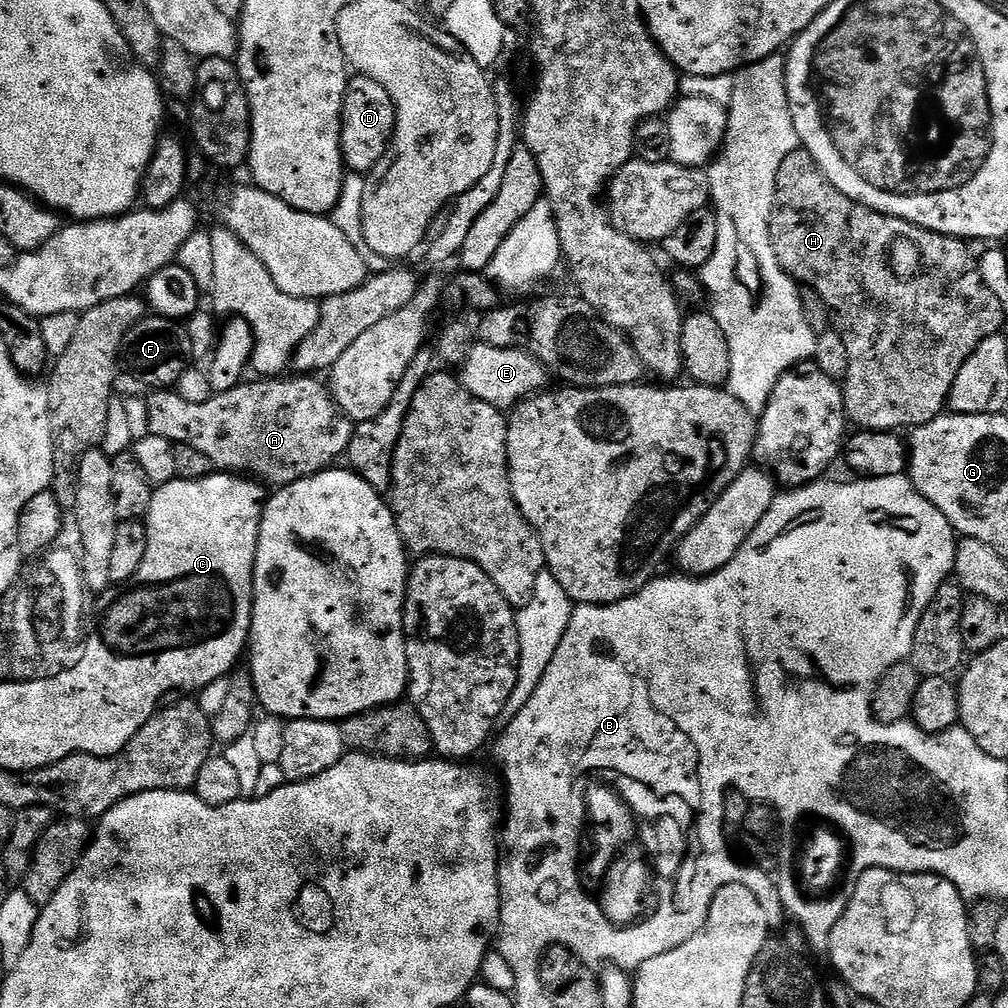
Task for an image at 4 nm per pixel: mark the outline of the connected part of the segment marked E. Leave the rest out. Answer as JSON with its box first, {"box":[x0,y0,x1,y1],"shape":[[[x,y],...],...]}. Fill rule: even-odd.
{"box":[462,342,549,410],"shape":[[[478,342],[464,359],[462,371],[465,390],[474,394],[474,398],[482,398],[490,406],[501,410],[511,410],[523,400],[529,399],[530,394],[543,393],[549,387],[549,369],[535,354],[523,347],[499,348]]]}

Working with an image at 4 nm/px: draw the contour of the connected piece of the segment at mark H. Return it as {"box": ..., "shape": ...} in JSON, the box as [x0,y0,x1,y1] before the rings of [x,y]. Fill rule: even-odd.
{"box":[772,150,1006,432],"shape":[[[797,150],[790,153],[786,158],[786,162],[782,162],[782,170],[778,170],[778,178],[776,179],[776,206],[772,213],[772,245],[778,254],[778,262],[786,269],[788,275],[791,276],[793,280],[803,282],[807,287],[818,290],[818,294],[822,294],[822,302],[826,302],[831,323],[834,325],[835,331],[840,333],[842,342],[846,342],[846,351],[850,354],[850,370],[845,374],[842,381],[844,390],[844,411],[847,419],[851,421],[851,423],[852,420],[856,423],[855,427],[857,429],[867,430],[869,432],[896,432],[897,430],[901,430],[900,428],[911,430],[941,415],[941,413],[945,411],[950,390],[954,386],[954,378],[958,378],[958,370],[962,370],[966,358],[970,358],[970,354],[974,354],[974,350],[978,350],[978,346],[982,341],[997,335],[997,333],[1003,329],[1000,327],[1003,326],[1004,316],[1006,316],[1004,307],[998,306],[998,298],[990,296],[990,294],[982,288],[982,286],[986,286],[986,282],[978,282],[978,274],[972,274],[972,272],[970,272],[970,262],[966,260],[966,258],[971,257],[966,256],[966,250],[969,248],[969,245],[965,243],[963,246],[958,246],[958,238],[954,242],[948,242],[948,236],[942,238],[942,256],[944,256],[944,262],[940,262],[940,264],[938,264],[936,248],[934,248],[934,250],[932,250],[932,248],[926,250],[926,252],[928,252],[928,260],[934,260],[934,266],[936,266],[934,270],[940,272],[940,276],[942,276],[942,294],[946,294],[946,304],[940,306],[940,300],[938,300],[938,308],[936,308],[936,306],[932,308],[932,302],[928,302],[928,298],[940,298],[940,286],[932,288],[932,284],[928,284],[928,282],[932,282],[932,280],[922,278],[920,282],[908,284],[906,288],[894,288],[894,286],[890,286],[890,280],[892,280],[890,272],[872,272],[872,270],[876,270],[876,268],[870,268],[870,264],[876,266],[878,260],[884,260],[884,246],[886,246],[886,250],[890,252],[892,246],[894,246],[894,242],[892,242],[890,246],[888,246],[888,242],[890,242],[890,238],[892,238],[894,234],[900,234],[900,232],[906,234],[906,220],[899,220],[896,216],[887,216],[878,210],[867,208],[865,204],[859,204],[854,198],[842,194],[842,190],[838,190],[838,186],[834,186],[830,182],[830,178],[826,178],[826,174],[822,174],[822,170],[814,162],[814,158],[808,152]],[[886,278],[888,278],[888,286],[890,286],[890,288],[888,288],[888,294],[884,294],[886,290],[880,288],[880,282],[886,284],[886,282],[884,282]],[[854,280],[856,280],[856,284],[862,284],[862,290],[860,290],[862,294],[858,294],[858,296],[862,296],[860,306],[854,306],[854,304],[856,304],[856,302],[854,302],[854,300],[856,300],[856,298],[854,298],[856,294],[852,294]],[[900,306],[902,306],[902,308],[908,308],[908,310],[898,312]],[[898,314],[918,316],[918,318],[912,318],[912,320],[898,320],[898,318],[896,318]]]}

